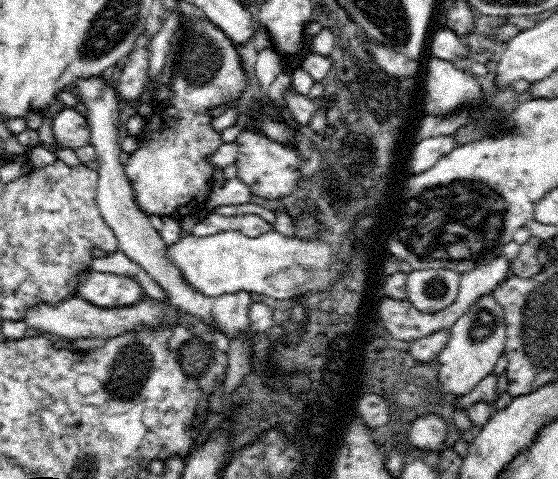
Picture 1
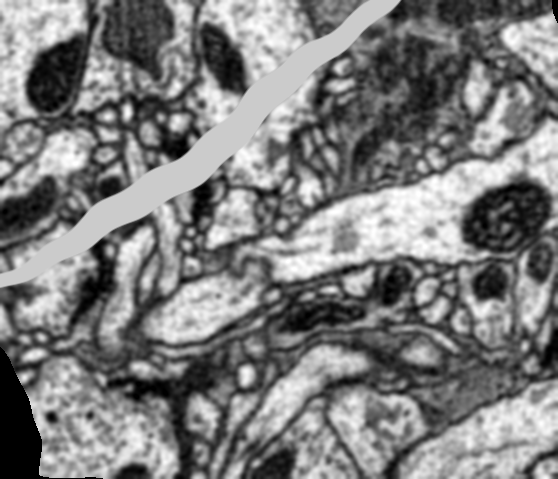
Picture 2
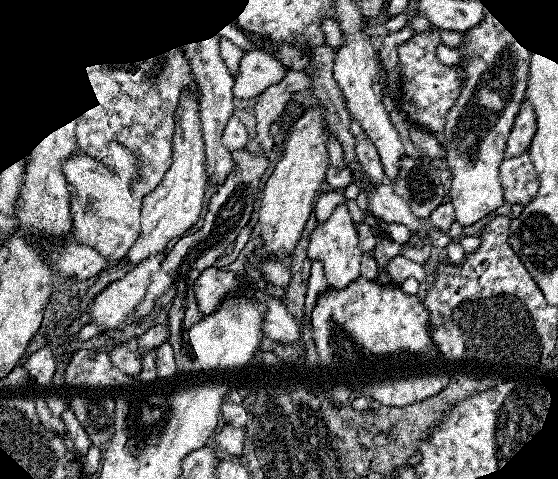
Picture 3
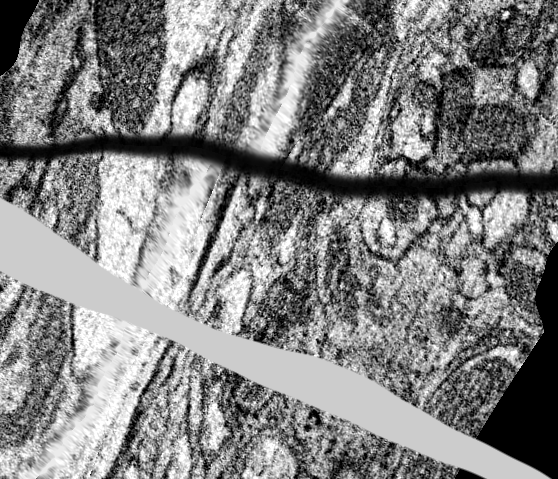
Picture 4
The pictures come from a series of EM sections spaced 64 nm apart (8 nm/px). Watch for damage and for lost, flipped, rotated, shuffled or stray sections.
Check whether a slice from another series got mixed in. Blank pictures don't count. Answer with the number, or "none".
4

